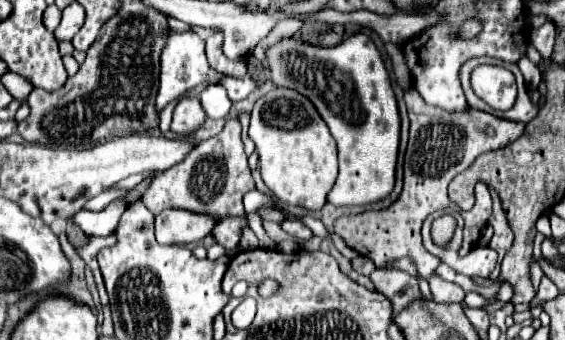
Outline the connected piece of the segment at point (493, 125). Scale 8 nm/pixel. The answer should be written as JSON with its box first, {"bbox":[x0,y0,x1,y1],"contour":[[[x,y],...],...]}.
{"bbox":[336,89,524,303],"contour":[[[416,89],[406,91],[404,101],[410,115],[410,141],[404,159],[404,189],[400,197],[388,209],[364,211],[360,215],[346,215],[336,219],[336,235],[344,239],[348,247],[372,259],[378,269],[382,269],[392,259],[410,257],[416,263],[420,275],[430,283],[434,301],[462,303],[464,289],[436,277],[436,267],[440,265],[440,259],[424,249],[420,235],[422,223],[430,213],[452,207],[446,189],[454,175],[468,169],[478,155],[506,147],[516,141],[524,131],[524,123],[498,119],[472,107],[462,113],[446,113],[442,109],[426,105]]]}

